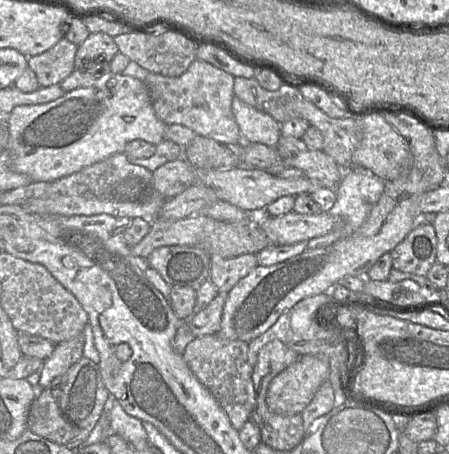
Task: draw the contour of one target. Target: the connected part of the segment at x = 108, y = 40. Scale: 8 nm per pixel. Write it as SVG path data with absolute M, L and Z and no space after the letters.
M105 33L90 34L78 46L74 59L74 71L88 72L89 68L93 68L93 65L98 62L110 63L118 52L118 47L111 36Z

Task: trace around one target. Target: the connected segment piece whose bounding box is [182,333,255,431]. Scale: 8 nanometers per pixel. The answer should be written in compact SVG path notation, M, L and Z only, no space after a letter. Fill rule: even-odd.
M216 334L196 337L186 347L183 359L198 381L212 394L227 414L232 427L240 431L255 407L253 366L248 360L248 344Z

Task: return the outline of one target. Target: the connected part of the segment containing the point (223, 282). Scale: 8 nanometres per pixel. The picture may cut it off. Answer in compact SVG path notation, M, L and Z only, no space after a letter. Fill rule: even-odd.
M243 254L232 258L212 256L210 280L218 293L228 294L242 278L257 266L256 254Z

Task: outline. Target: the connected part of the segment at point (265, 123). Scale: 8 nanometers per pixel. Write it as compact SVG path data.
M236 96L232 100L232 112L245 143L277 146L281 138L281 125L274 118Z

